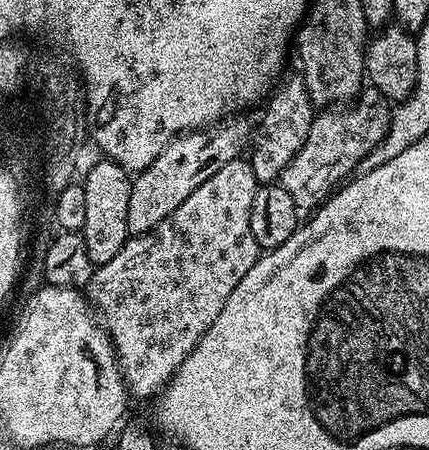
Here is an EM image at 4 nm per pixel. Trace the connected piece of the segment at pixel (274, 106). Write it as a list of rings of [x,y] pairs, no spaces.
[[[294,72],[291,78],[285,78],[273,87],[272,93],[265,99],[266,111],[263,112],[258,126],[256,122],[253,127],[252,141],[248,146],[248,161],[260,184],[274,184],[281,179],[292,156],[296,156],[296,152],[304,148],[304,140],[308,140],[308,132],[312,129],[312,120],[316,113],[315,104],[308,96],[308,88],[301,73]]]

